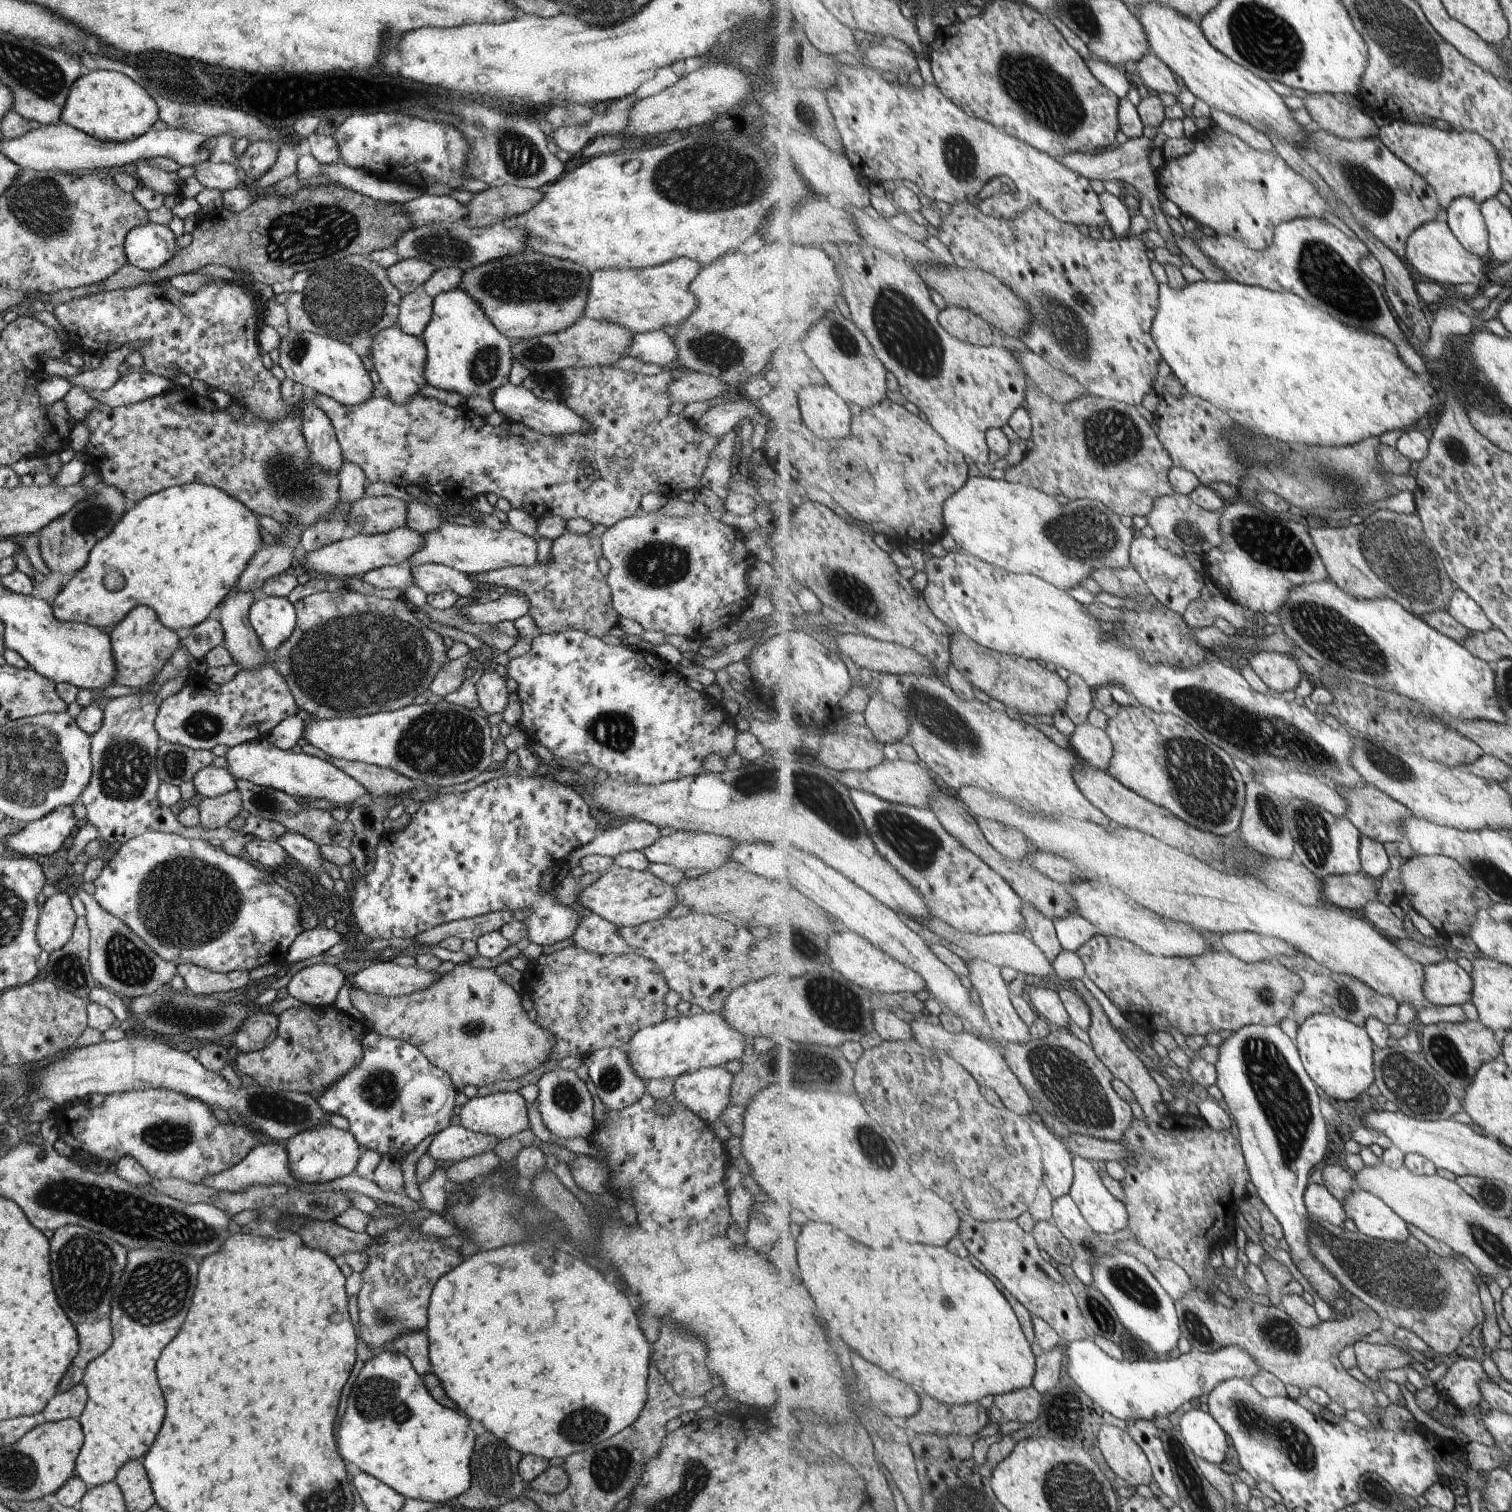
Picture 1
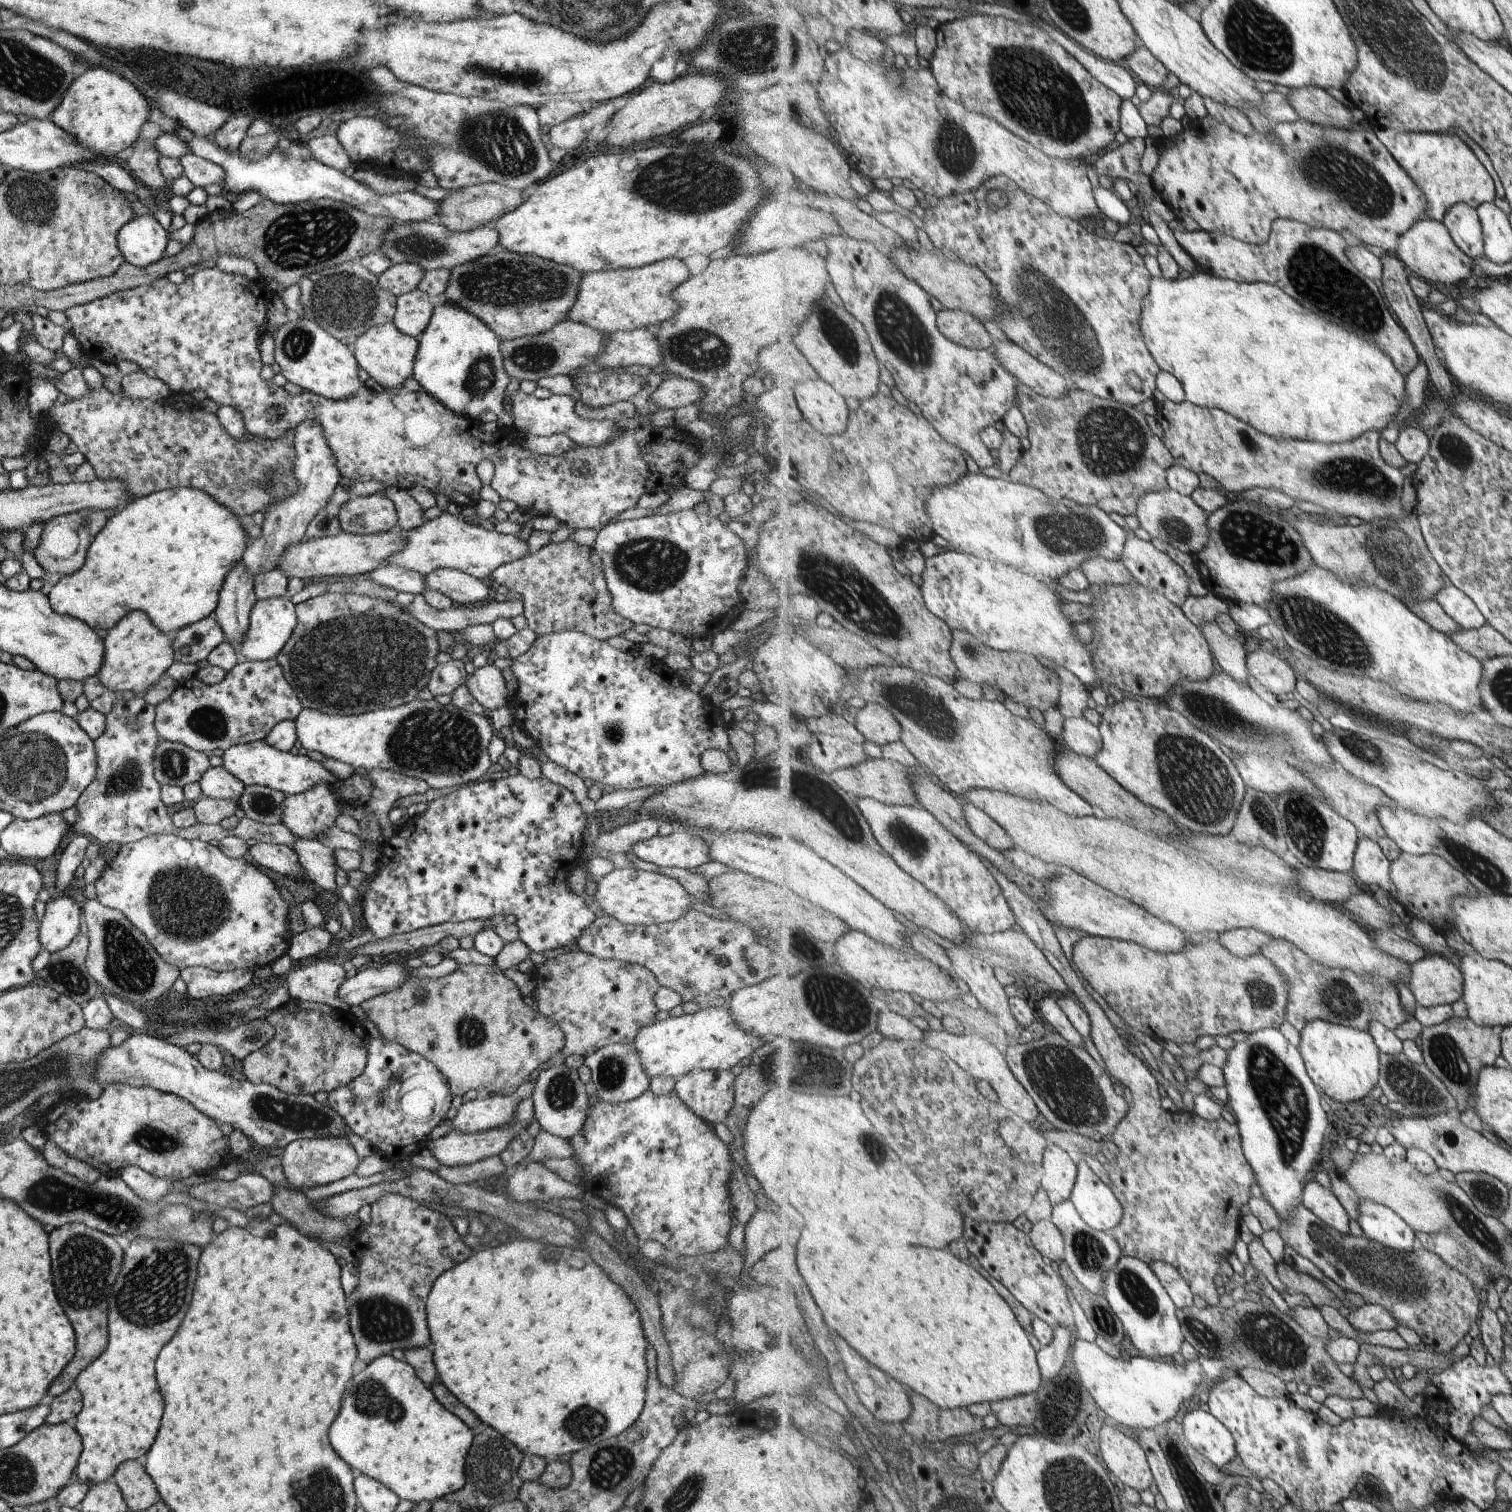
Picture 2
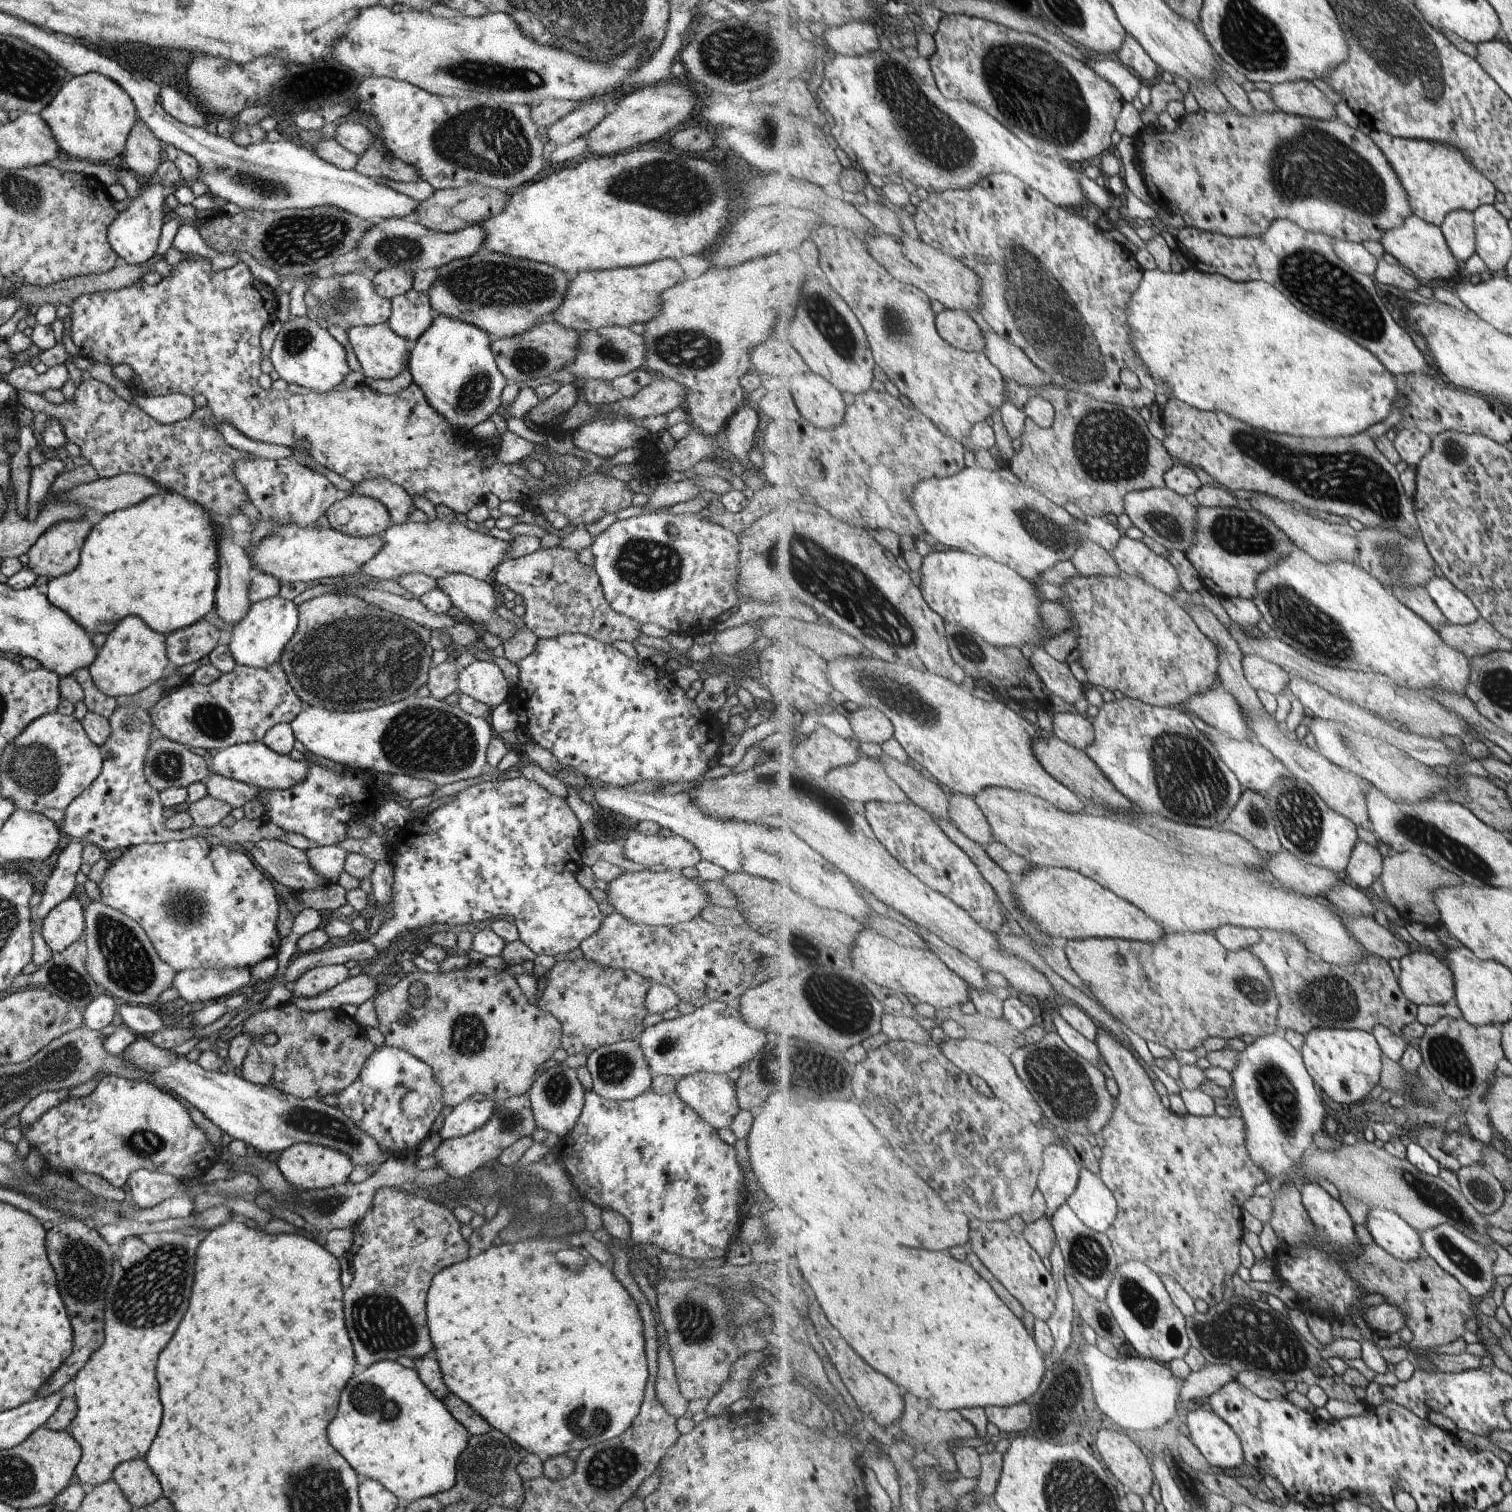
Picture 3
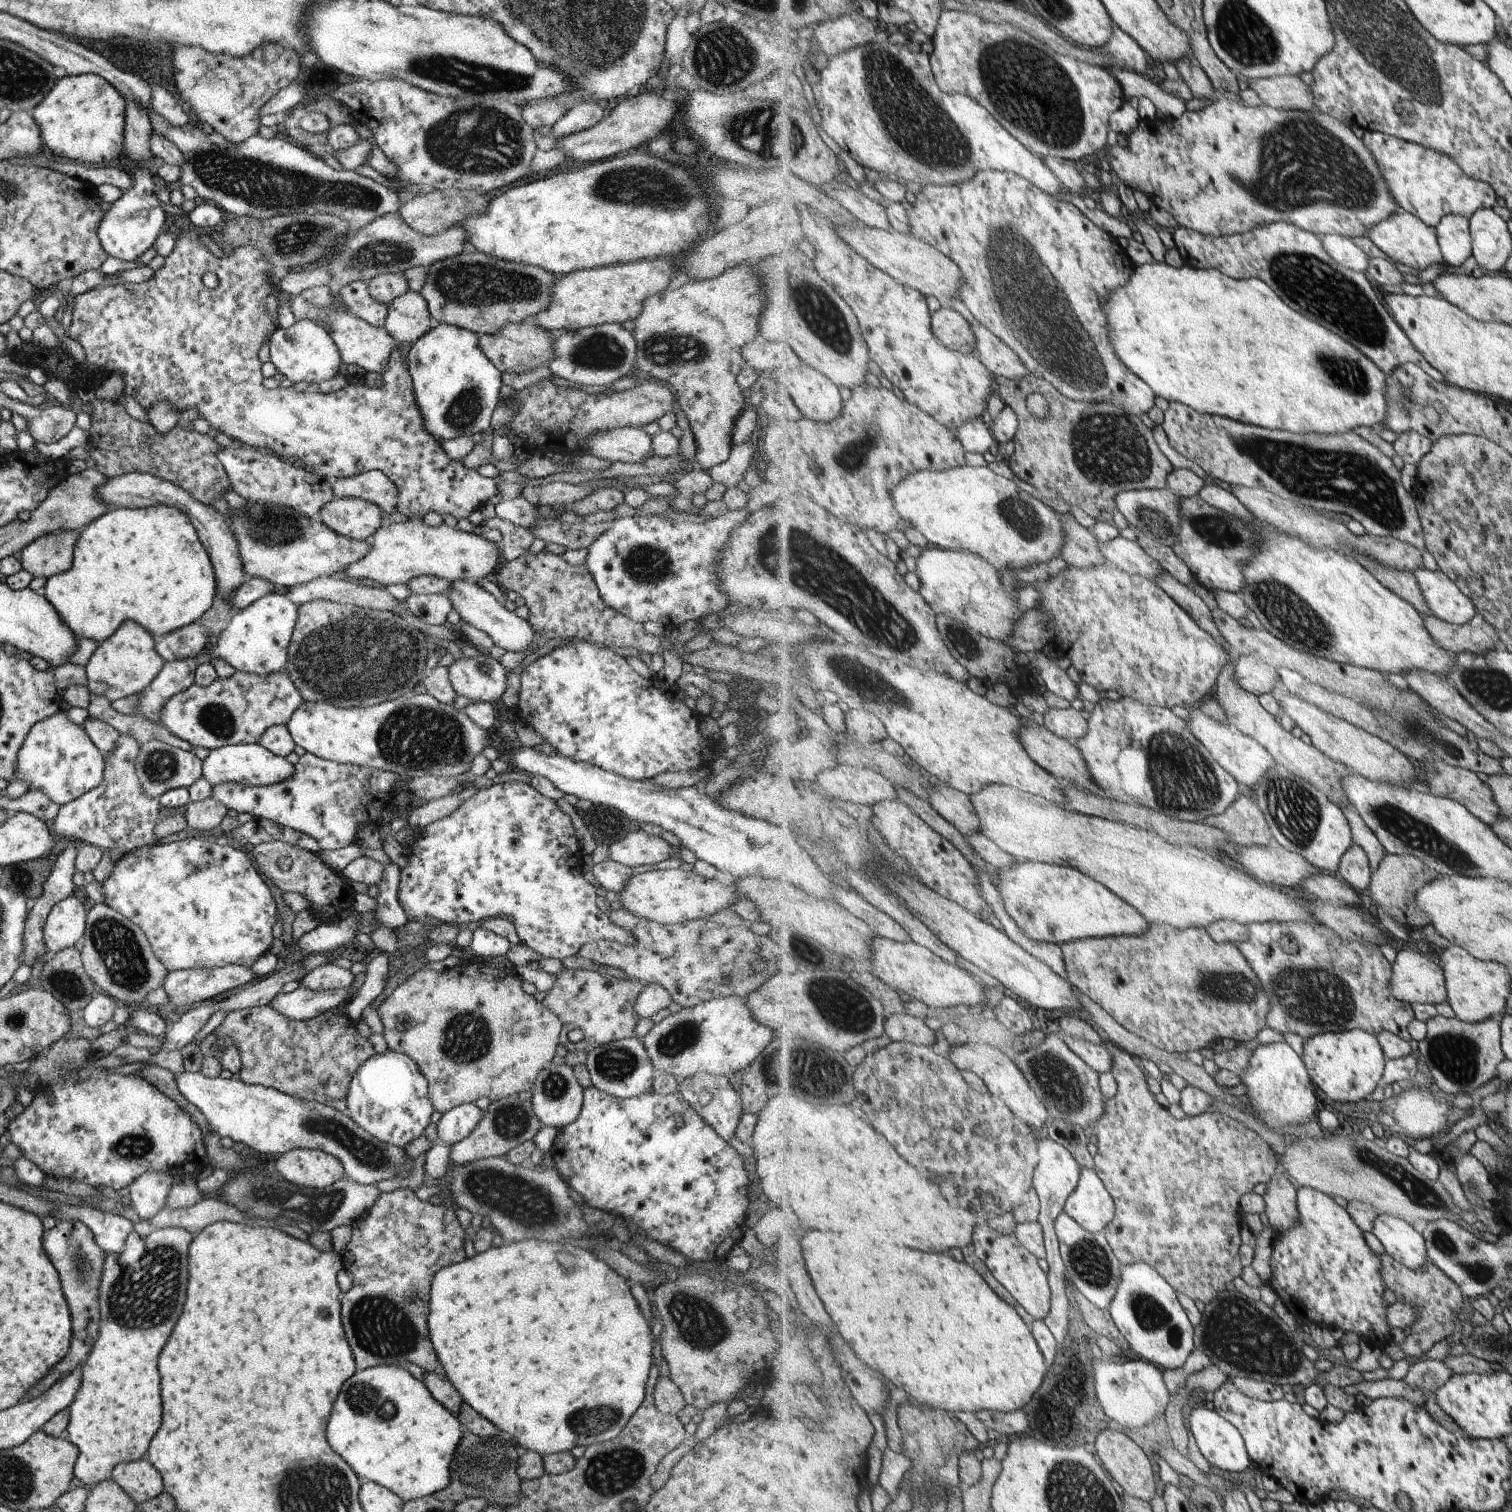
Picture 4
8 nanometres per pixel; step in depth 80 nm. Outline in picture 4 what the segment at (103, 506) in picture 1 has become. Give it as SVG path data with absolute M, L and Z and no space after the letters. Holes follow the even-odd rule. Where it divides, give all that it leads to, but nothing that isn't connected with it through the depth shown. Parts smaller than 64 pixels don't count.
M65 529L39 536L21 549L21 569L39 578L69 570L77 539L77 532Z

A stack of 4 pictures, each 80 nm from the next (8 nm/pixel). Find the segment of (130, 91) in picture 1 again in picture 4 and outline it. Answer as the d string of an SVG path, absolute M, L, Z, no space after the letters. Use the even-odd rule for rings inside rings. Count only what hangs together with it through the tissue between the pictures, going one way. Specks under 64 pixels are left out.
M85 73L80 75L67 75L59 79L45 98L34 106L29 114L33 117L43 144L59 157L65 157L69 162L83 164L109 164L111 160L123 153L122 138L124 135L124 110L126 99L121 96L103 78L96 74Z

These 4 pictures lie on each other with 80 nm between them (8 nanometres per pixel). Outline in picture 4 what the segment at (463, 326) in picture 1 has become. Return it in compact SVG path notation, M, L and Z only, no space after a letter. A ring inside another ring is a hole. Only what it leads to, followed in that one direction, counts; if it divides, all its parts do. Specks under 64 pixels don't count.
M438 323L420 336L405 354L406 367L412 380L413 396L420 417L424 420L424 429L439 442L457 436L471 436L482 433L489 426L489 418L494 408L499 405L499 386L501 373L481 352L478 335L470 330L445 323Z

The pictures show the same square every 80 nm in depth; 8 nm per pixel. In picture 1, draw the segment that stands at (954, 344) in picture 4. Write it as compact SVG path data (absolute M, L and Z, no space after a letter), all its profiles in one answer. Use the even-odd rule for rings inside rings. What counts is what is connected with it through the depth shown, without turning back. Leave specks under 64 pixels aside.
M946 305L940 311L938 319L949 334L963 342L988 347L995 340L993 336L995 336L996 330L992 327L992 324L972 310Z

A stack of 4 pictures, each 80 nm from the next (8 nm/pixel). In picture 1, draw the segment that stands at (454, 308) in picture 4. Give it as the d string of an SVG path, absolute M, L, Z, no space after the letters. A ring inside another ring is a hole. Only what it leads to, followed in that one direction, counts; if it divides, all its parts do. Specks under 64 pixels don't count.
M529 250L477 265L467 273L463 271L459 288L479 303L491 324L501 334L511 341L522 341L561 332L585 317L589 279L590 272L577 263Z

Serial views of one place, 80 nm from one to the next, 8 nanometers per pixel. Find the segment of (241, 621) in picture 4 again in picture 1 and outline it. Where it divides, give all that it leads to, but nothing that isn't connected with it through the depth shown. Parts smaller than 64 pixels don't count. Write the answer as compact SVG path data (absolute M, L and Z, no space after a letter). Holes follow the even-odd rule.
M261 596L253 600L248 621L266 652L273 652L295 628L294 608L286 597Z

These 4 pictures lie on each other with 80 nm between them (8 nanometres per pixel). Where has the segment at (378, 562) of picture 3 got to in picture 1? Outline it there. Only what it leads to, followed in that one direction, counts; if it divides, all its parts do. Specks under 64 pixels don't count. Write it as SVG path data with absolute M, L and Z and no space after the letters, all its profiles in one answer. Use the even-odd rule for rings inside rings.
M445 521L434 531L424 533L424 545L408 558L410 565L437 563L454 568L464 575L479 574L501 567L532 567L536 564L536 543L532 536L505 526L492 530L480 526L464 526Z

